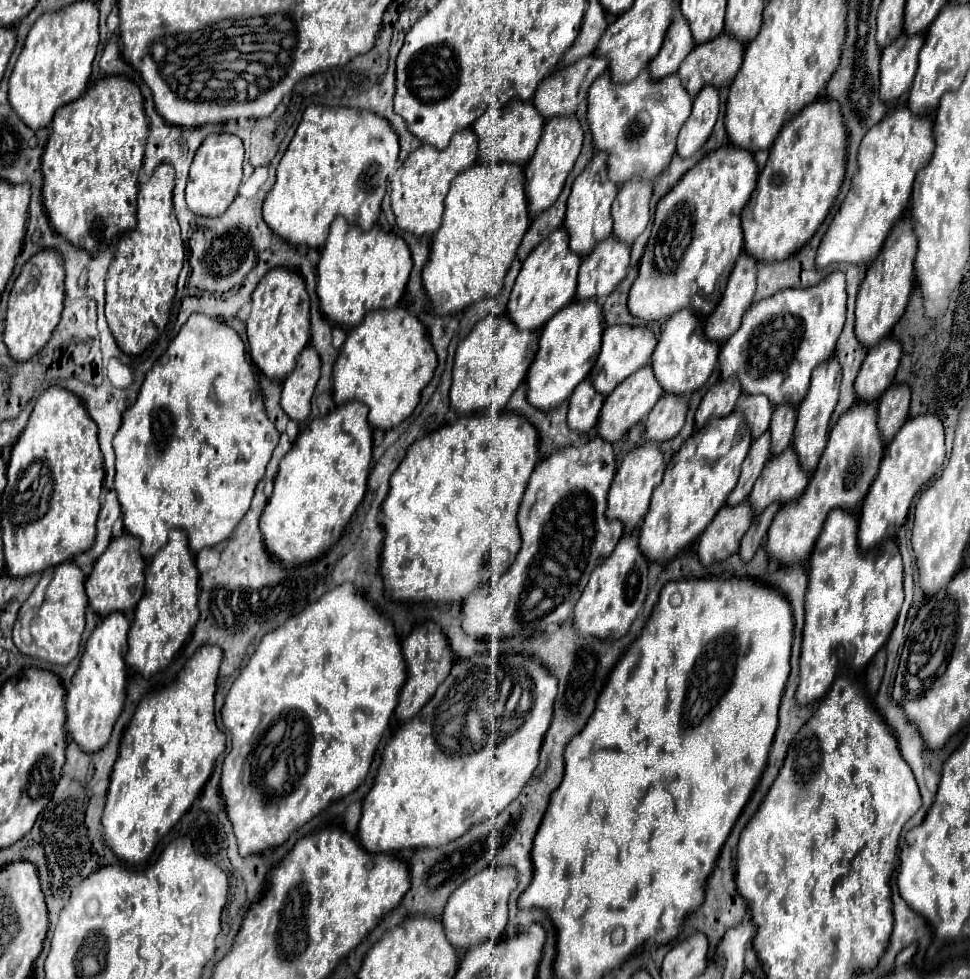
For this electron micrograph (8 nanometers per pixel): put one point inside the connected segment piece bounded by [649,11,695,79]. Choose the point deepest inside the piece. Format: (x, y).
(678, 42)

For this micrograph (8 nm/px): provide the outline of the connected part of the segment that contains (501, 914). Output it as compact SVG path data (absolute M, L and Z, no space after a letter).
M485 867L471 879L467 879L447 901L443 911L443 927L453 947L471 947L503 933L507 925L507 901L517 889L517 871L513 867Z

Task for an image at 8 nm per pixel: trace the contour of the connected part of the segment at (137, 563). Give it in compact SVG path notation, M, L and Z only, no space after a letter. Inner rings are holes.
M129 533L115 537L109 543L107 551L97 559L91 575L87 577L85 591L89 597L89 605L101 617L115 613L115 611L131 611L137 607L143 595L143 587L145 587L145 561L139 553L139 545L141 545L139 539Z

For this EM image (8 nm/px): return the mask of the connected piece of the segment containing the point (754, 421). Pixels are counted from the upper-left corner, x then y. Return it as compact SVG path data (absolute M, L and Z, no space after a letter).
M741 395L737 399L737 411L741 411L749 421L753 439L757 439L769 429L773 405L765 395Z

